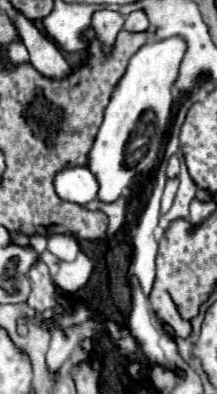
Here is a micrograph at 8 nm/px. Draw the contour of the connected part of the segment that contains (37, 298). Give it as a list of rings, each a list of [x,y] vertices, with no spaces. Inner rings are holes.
[[[36,263],[30,269],[28,277],[32,281],[32,293],[28,297],[28,305],[36,313],[42,313],[42,311],[52,308],[54,295],[56,295],[56,283],[52,281],[52,277],[48,273],[48,267],[44,263]]]

